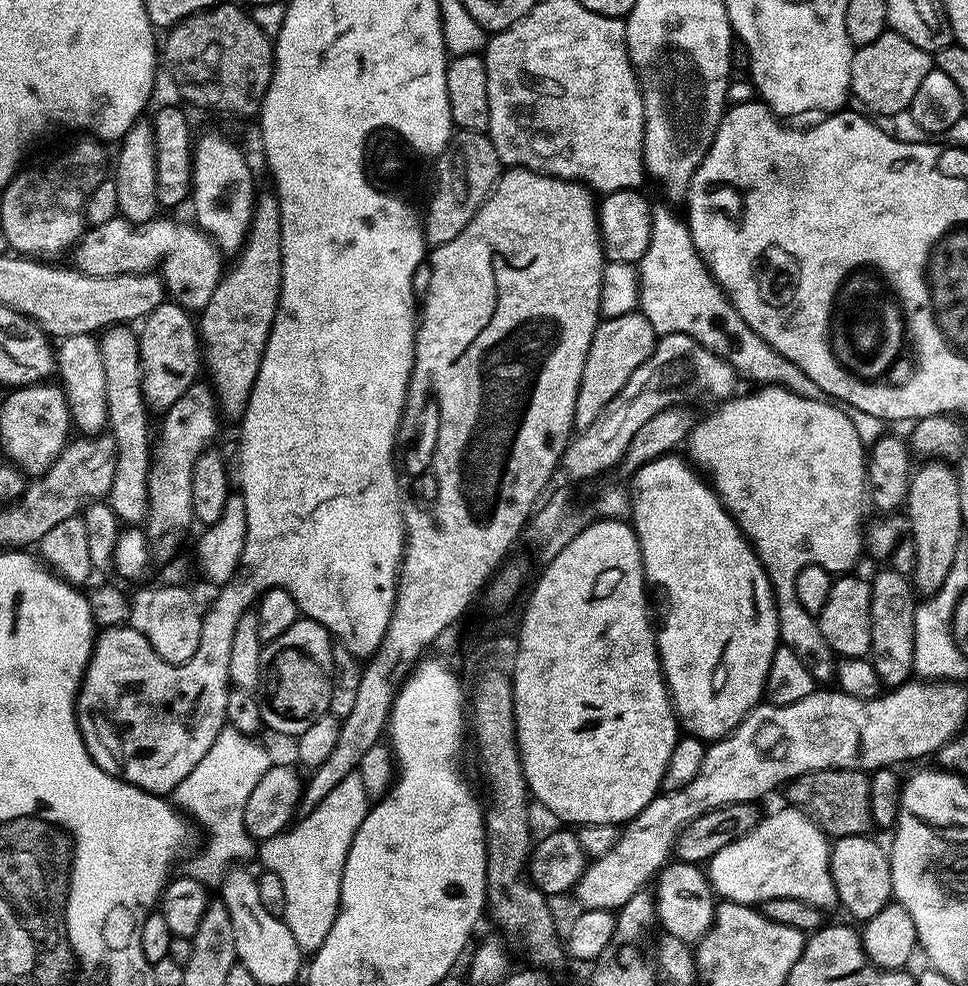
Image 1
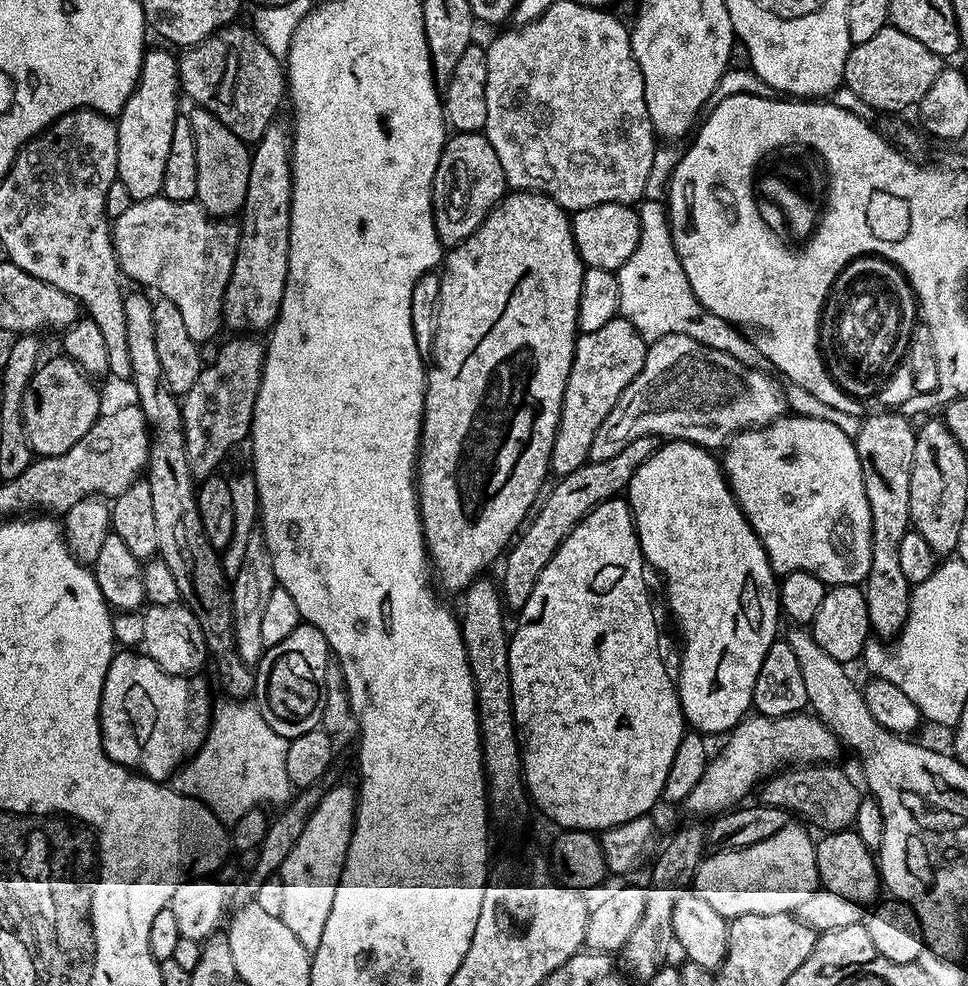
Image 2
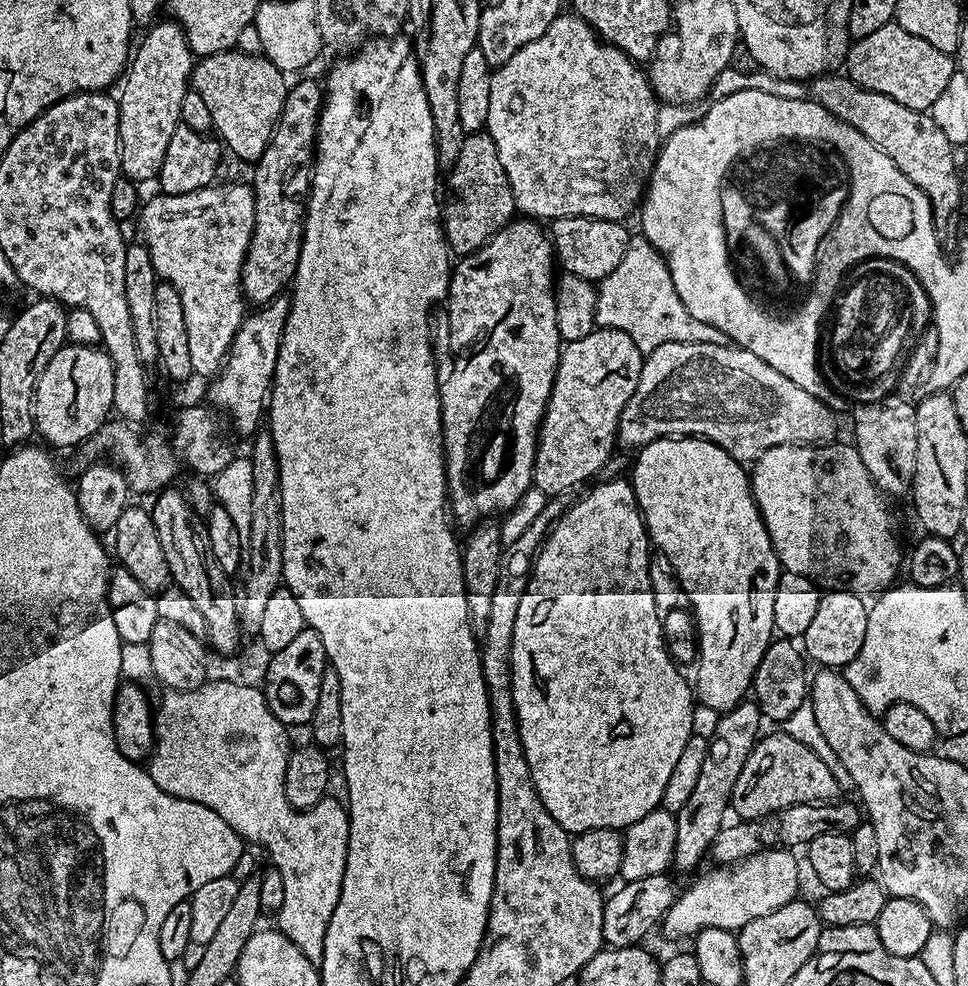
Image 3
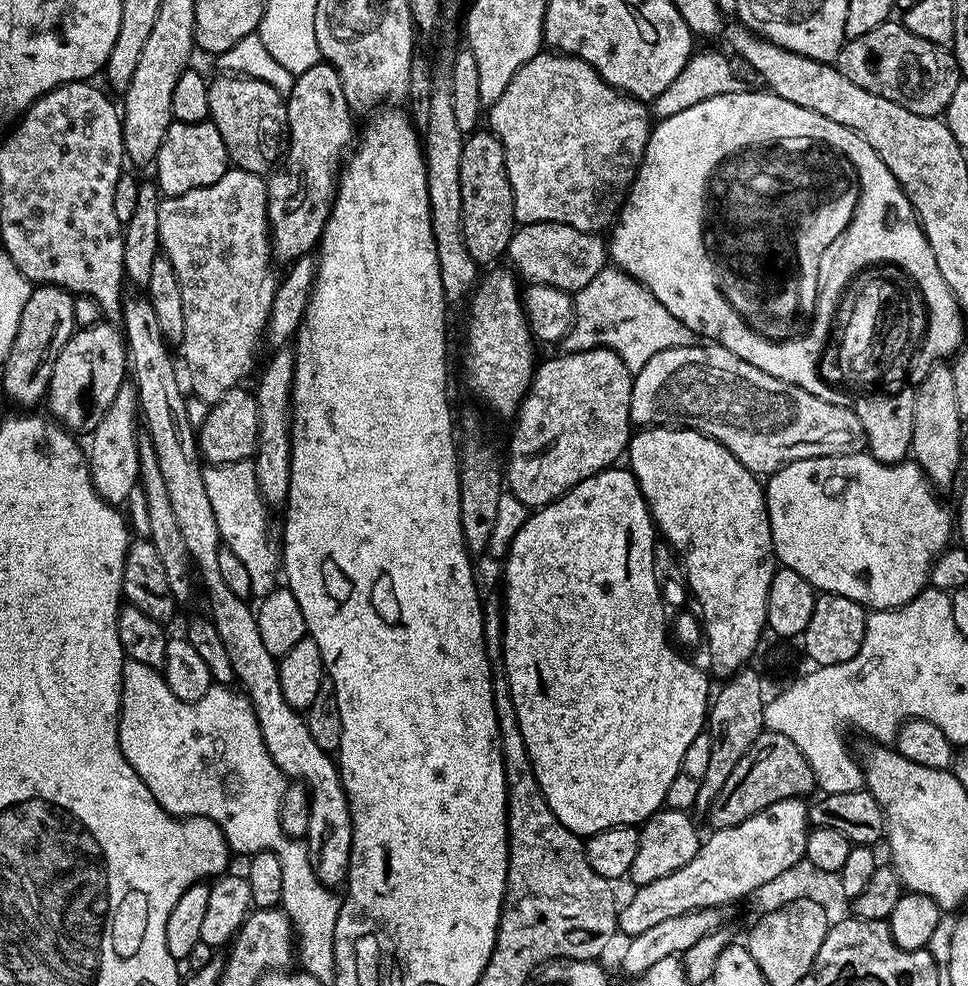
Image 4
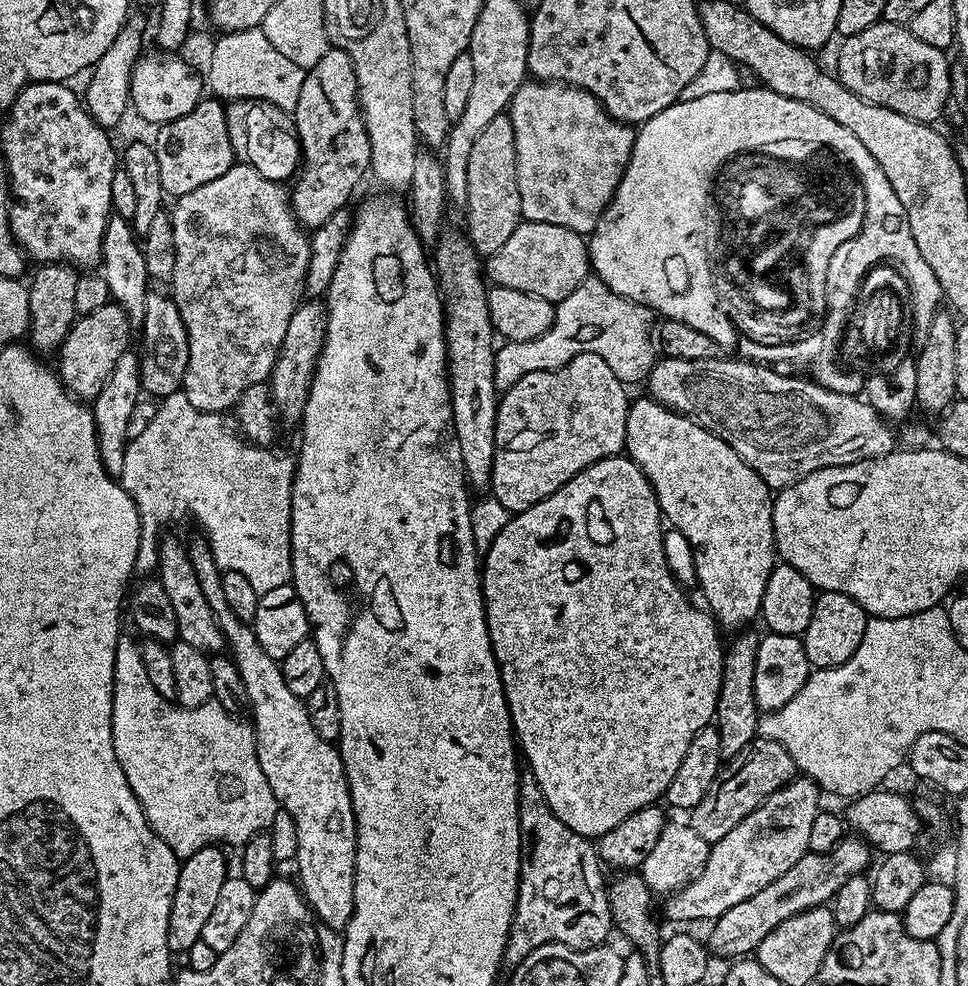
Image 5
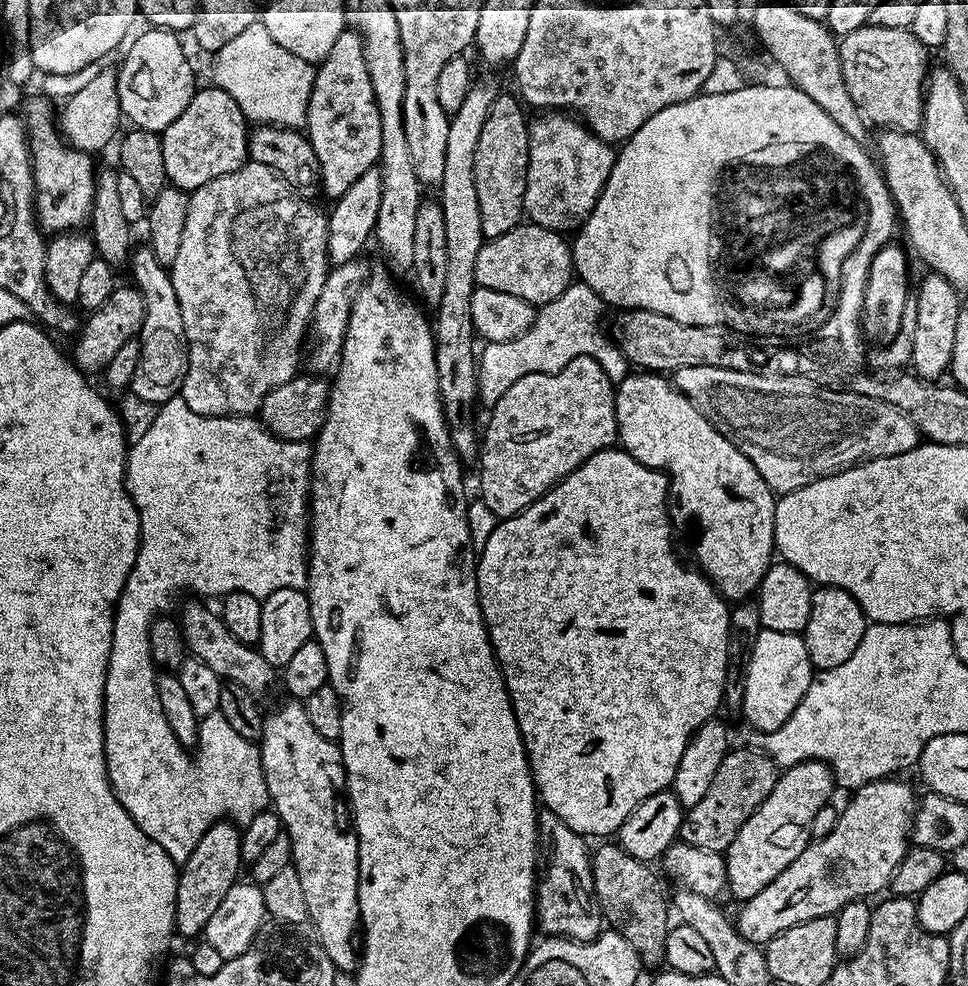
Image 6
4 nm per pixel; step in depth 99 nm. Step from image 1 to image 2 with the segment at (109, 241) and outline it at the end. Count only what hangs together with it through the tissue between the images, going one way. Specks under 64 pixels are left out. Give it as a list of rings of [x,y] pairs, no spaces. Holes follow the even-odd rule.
[[[162,194],[133,202],[123,214],[118,214],[111,221],[111,226],[112,245],[121,273],[127,279],[129,276],[130,279],[137,280],[140,283],[137,285],[153,293],[160,292],[156,294],[174,302],[174,306],[178,306],[179,312],[182,313],[182,319],[186,321],[190,338],[194,338],[196,344],[204,346],[207,345],[207,340],[214,339],[220,328],[222,329],[222,302],[238,250],[239,227],[231,219],[208,215],[195,200],[174,202]]]

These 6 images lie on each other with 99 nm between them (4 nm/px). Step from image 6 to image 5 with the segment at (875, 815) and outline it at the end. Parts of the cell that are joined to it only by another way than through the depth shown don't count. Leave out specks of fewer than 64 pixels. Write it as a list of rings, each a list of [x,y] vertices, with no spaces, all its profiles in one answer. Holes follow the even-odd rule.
[[[845,838],[837,848],[829,852],[807,852],[782,878],[770,882],[766,890],[758,890],[754,898],[746,898],[746,902],[738,902],[738,906],[730,906],[726,914],[722,914],[711,925],[712,933],[706,936],[706,944],[711,955],[728,956],[727,958],[744,958],[755,953],[756,948],[786,918],[798,914],[802,910],[819,908],[827,905],[836,891],[846,882],[846,878],[854,878],[865,871],[868,864],[870,848],[859,838]]]

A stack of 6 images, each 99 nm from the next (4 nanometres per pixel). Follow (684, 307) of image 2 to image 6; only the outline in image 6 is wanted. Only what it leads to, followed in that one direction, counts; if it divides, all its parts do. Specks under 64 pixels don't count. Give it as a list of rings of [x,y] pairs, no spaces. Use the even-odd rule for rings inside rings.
[[[573,282],[558,298],[545,304],[536,313],[536,321],[518,338],[510,342],[485,343],[478,356],[478,400],[481,405],[491,406],[526,374],[557,372],[574,358],[589,356],[606,370],[613,385],[621,384],[630,374],[630,365],[622,350],[600,329],[600,319],[606,305],[590,286]]]

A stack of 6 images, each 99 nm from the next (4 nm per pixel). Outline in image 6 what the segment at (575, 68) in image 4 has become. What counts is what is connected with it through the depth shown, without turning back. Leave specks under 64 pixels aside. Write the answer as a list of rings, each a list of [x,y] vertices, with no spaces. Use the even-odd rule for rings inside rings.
[[[552,110],[537,116],[540,117],[528,126],[530,150],[524,210],[527,219],[538,227],[568,234],[579,229],[594,210],[610,170],[614,170],[616,152],[613,145],[595,136],[575,115]]]

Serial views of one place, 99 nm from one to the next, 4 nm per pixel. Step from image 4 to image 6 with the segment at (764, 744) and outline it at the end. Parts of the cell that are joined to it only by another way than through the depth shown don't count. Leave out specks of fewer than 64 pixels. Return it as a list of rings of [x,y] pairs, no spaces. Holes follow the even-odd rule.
[[[740,748],[737,752],[735,749],[722,758],[722,766],[718,766],[718,774],[714,774],[714,782],[708,793],[698,801],[698,806],[684,813],[679,834],[683,843],[704,848],[707,852],[727,853],[730,842],[734,842],[746,818],[750,818],[750,814],[754,814],[754,810],[766,802],[770,790],[774,790],[776,779],[780,777],[781,769],[764,751],[753,748]]]

